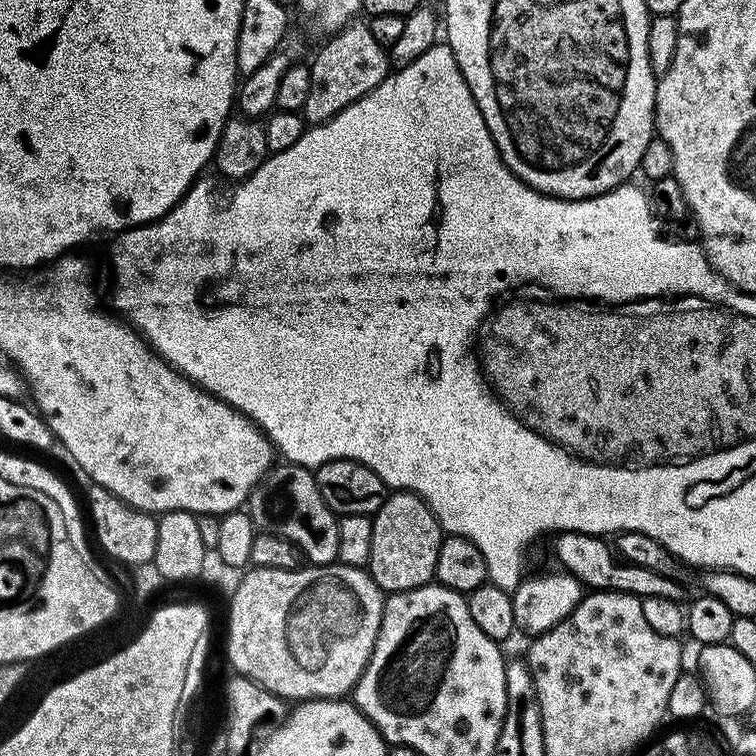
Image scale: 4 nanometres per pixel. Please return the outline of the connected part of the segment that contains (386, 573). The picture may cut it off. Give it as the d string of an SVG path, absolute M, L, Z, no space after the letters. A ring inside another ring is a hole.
M397 489L389 493L372 519L371 554L367 562L369 576L386 594L405 592L408 589L420 588L435 579L438 550L444 537L443 528L429 506L415 492Z

